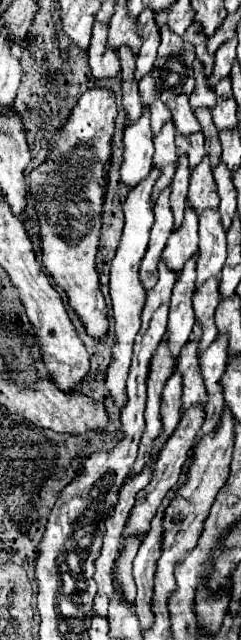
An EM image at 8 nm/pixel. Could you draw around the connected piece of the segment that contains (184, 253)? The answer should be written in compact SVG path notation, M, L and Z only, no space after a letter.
M187 207L183 225L175 229L167 241L167 247L163 251L163 261L175 271L181 273L185 261L197 253L199 249L199 235L197 235L197 215Z

